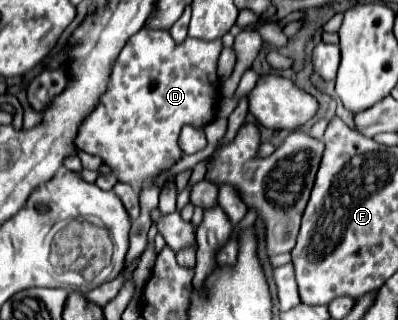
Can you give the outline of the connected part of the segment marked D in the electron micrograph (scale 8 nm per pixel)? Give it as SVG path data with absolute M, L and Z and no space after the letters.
M142 28L134 34L124 50L120 52L108 92L100 98L96 110L84 120L78 130L76 146L82 152L100 156L104 164L108 164L114 176L142 192L150 186L156 186L156 178L170 170L182 156L182 148L178 144L180 130L184 124L190 124L198 130L204 130L218 114L220 104L220 78L218 78L218 56L222 52L222 40L204 42L196 38L186 38L182 44L176 44L168 30L148 30Z

